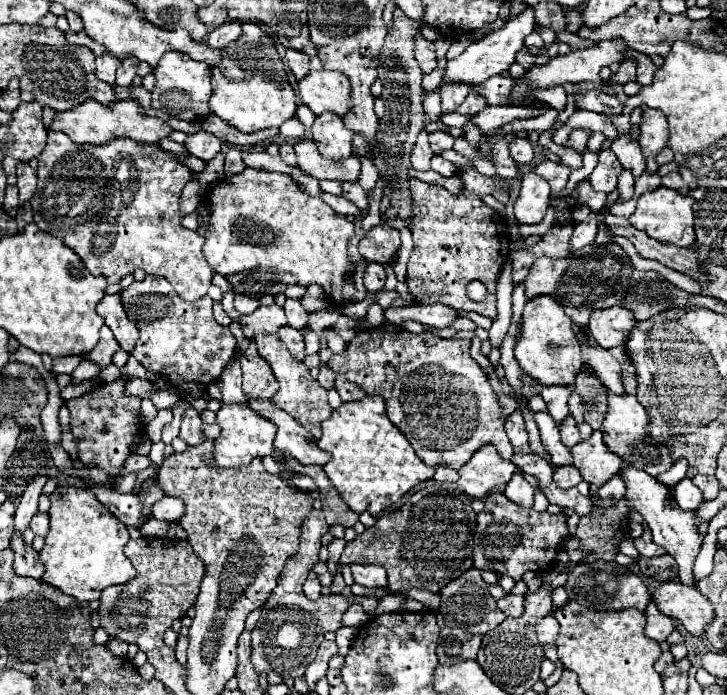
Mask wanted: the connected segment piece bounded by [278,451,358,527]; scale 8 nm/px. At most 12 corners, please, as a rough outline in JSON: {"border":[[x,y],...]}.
{"border":[[278,451],[292,471],[314,475],[328,525],[352,527],[358,513],[348,509],[320,467],[302,467]]}

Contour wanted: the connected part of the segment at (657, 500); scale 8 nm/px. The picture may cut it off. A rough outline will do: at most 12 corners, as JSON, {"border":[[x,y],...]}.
{"border":[[622,459],[626,505],[692,585],[702,537],[670,487]]}

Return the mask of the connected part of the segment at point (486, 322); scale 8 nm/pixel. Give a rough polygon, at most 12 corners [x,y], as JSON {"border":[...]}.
{"border":[[463,310],[457,312],[460,317],[468,317],[478,327],[487,331],[493,320],[475,312]]}

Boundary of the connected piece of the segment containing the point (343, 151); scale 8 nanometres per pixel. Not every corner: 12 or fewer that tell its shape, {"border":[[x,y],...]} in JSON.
{"border":[[322,113],[312,139],[326,159],[352,153],[352,131],[334,113]]}

